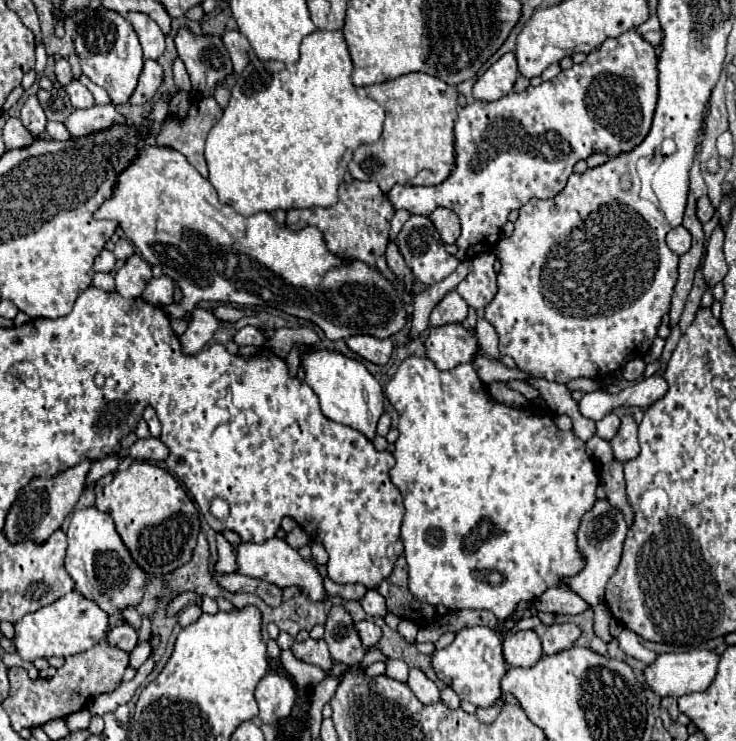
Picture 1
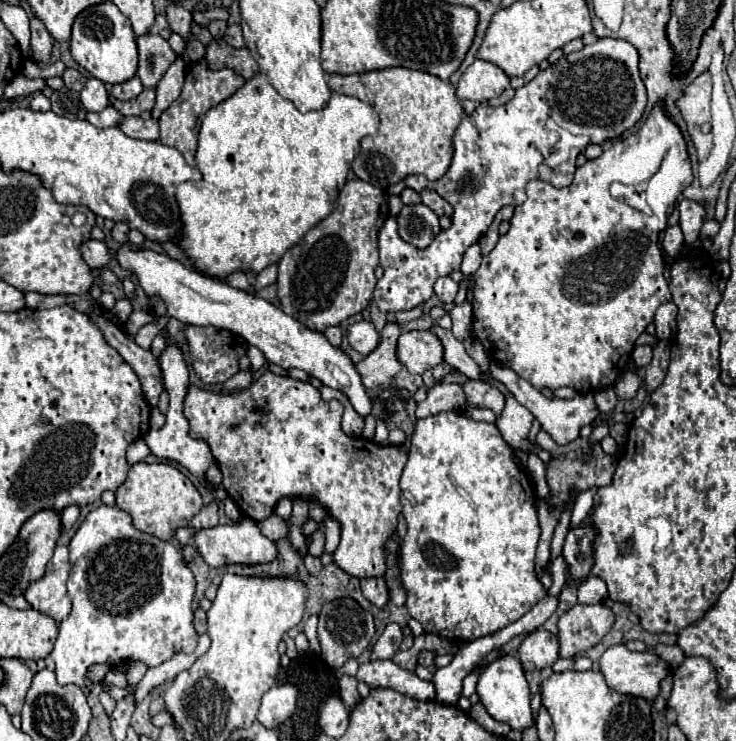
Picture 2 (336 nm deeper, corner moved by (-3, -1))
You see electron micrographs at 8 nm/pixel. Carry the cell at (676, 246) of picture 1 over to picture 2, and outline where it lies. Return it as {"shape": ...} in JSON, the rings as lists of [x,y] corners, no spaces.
{"shape":[[[678,225],[676,227],[666,227],[664,239],[662,239],[662,249],[664,249],[664,255],[668,259],[676,259],[680,255],[682,243],[684,243],[684,237],[682,237],[680,227]]]}

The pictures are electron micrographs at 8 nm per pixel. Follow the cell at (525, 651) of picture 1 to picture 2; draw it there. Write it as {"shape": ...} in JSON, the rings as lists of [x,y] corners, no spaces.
{"shape":[[[536,629],[524,637],[518,647],[518,655],[524,671],[552,667],[558,659],[558,639],[544,629]]]}

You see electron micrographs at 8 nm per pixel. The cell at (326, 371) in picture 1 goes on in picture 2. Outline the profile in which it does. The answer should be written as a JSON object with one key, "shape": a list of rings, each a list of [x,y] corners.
{"shape":[[[122,245],[116,251],[116,259],[122,269],[128,269],[136,275],[146,295],[150,297],[158,295],[166,303],[168,317],[174,317],[190,325],[214,325],[218,329],[226,329],[230,333],[242,335],[250,345],[258,347],[270,363],[276,363],[284,369],[290,367],[304,369],[312,377],[318,377],[324,385],[332,389],[340,389],[347,395],[360,417],[368,417],[372,411],[372,399],[368,397],[350,357],[342,349],[332,347],[322,333],[310,331],[308,327],[286,315],[276,305],[268,303],[266,299],[260,299],[242,289],[234,289],[224,281],[192,271],[184,267],[180,261],[156,253],[152,249],[142,249],[142,247],[132,249],[130,245]]]}

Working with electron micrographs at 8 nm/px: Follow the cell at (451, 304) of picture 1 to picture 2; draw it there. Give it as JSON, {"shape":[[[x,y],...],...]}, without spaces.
{"shape":[[[438,277],[434,283],[434,293],[444,305],[452,305],[454,297],[458,293],[458,283],[452,281],[450,277]]]}

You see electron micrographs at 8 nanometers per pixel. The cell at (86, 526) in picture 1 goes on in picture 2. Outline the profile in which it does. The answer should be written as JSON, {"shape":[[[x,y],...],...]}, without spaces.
{"shape":[[[100,505],[96,507],[94,511],[88,513],[88,517],[82,521],[82,525],[78,527],[76,535],[72,537],[70,541],[70,563],[72,563],[72,571],[70,571],[70,577],[68,577],[68,593],[70,593],[70,599],[72,599],[72,611],[70,615],[60,623],[60,629],[58,629],[58,639],[54,643],[54,649],[50,653],[50,657],[54,659],[54,665],[56,665],[56,677],[58,677],[58,683],[60,685],[80,685],[80,687],[87,687],[90,690],[93,688],[92,682],[86,677],[86,671],[90,665],[94,663],[104,663],[108,667],[118,667],[122,663],[128,663],[128,661],[142,661],[144,665],[148,667],[158,667],[160,663],[168,661],[172,655],[176,653],[192,653],[198,645],[198,633],[194,629],[194,613],[192,613],[192,599],[194,599],[194,593],[196,593],[196,579],[182,555],[182,549],[172,545],[170,541],[162,541],[154,535],[148,535],[148,533],[142,533],[138,531],[134,525],[132,525],[132,517],[118,509],[118,507],[108,507],[108,505]]]}

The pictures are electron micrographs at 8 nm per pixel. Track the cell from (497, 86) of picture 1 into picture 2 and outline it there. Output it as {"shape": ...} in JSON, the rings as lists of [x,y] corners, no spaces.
{"shape":[[[476,59],[460,77],[456,85],[458,99],[470,99],[474,103],[484,103],[492,97],[498,97],[504,89],[510,87],[506,73],[482,59]]]}

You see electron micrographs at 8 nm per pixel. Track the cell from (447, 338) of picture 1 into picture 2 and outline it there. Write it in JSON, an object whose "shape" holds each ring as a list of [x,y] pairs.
{"shape":[[[408,331],[398,337],[396,357],[412,373],[422,375],[426,369],[442,363],[444,349],[432,331]]]}

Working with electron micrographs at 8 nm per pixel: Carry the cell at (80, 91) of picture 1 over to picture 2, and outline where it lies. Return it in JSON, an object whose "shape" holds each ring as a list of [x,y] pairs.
{"shape":[[[90,77],[84,85],[84,89],[80,91],[80,101],[84,103],[86,111],[102,111],[110,103],[106,85],[100,79]]]}

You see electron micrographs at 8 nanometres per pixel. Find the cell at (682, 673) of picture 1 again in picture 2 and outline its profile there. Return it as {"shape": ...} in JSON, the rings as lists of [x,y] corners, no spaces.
{"shape":[[[624,643],[612,645],[610,649],[606,649],[598,667],[610,689],[614,689],[616,693],[624,693],[624,695],[644,697],[646,701],[656,699],[656,695],[660,691],[660,681],[668,675],[668,663],[658,659],[658,655],[654,655],[652,651],[642,651],[642,653],[628,651]]]}

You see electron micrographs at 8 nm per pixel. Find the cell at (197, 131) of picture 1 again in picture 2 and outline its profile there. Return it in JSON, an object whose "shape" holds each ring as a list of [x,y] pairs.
{"shape":[[[206,59],[194,63],[188,73],[186,73],[186,83],[182,87],[180,97],[166,109],[162,111],[158,123],[160,123],[160,143],[178,149],[188,165],[196,165],[194,163],[194,153],[196,153],[196,143],[198,143],[198,129],[200,129],[200,121],[204,117],[204,113],[222,103],[224,99],[228,99],[234,91],[238,91],[244,85],[244,77],[238,75],[234,69],[224,67],[224,69],[210,69]]]}

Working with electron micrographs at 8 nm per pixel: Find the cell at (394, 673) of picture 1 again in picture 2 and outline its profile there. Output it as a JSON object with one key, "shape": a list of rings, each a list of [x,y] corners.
{"shape":[[[368,661],[362,663],[358,673],[356,673],[358,681],[364,681],[368,687],[388,687],[394,691],[400,691],[412,699],[434,699],[436,697],[436,689],[430,681],[422,681],[416,673],[406,671],[402,667],[398,667],[392,661]]]}

